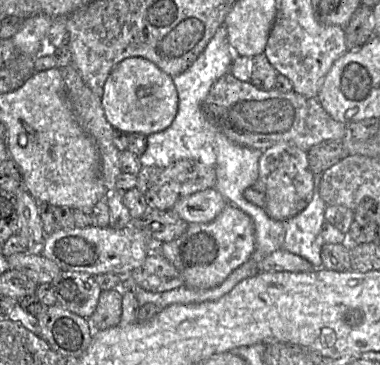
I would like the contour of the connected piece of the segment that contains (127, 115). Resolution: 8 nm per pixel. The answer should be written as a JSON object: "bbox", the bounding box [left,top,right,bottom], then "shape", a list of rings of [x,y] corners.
{"bbox":[101,57,178,136],"shape":[[[131,57],[120,62],[108,76],[101,106],[114,129],[148,136],[172,124],[178,110],[178,94],[171,76],[145,58]]]}

